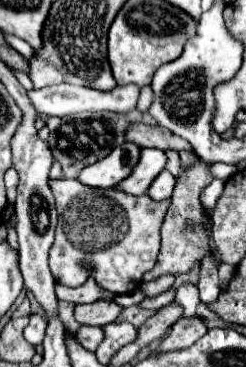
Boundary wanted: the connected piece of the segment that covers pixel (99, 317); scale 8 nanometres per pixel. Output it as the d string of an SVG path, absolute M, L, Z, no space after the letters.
M98 301L88 305L76 305L74 317L80 325L104 325L116 321L122 309L114 301Z

